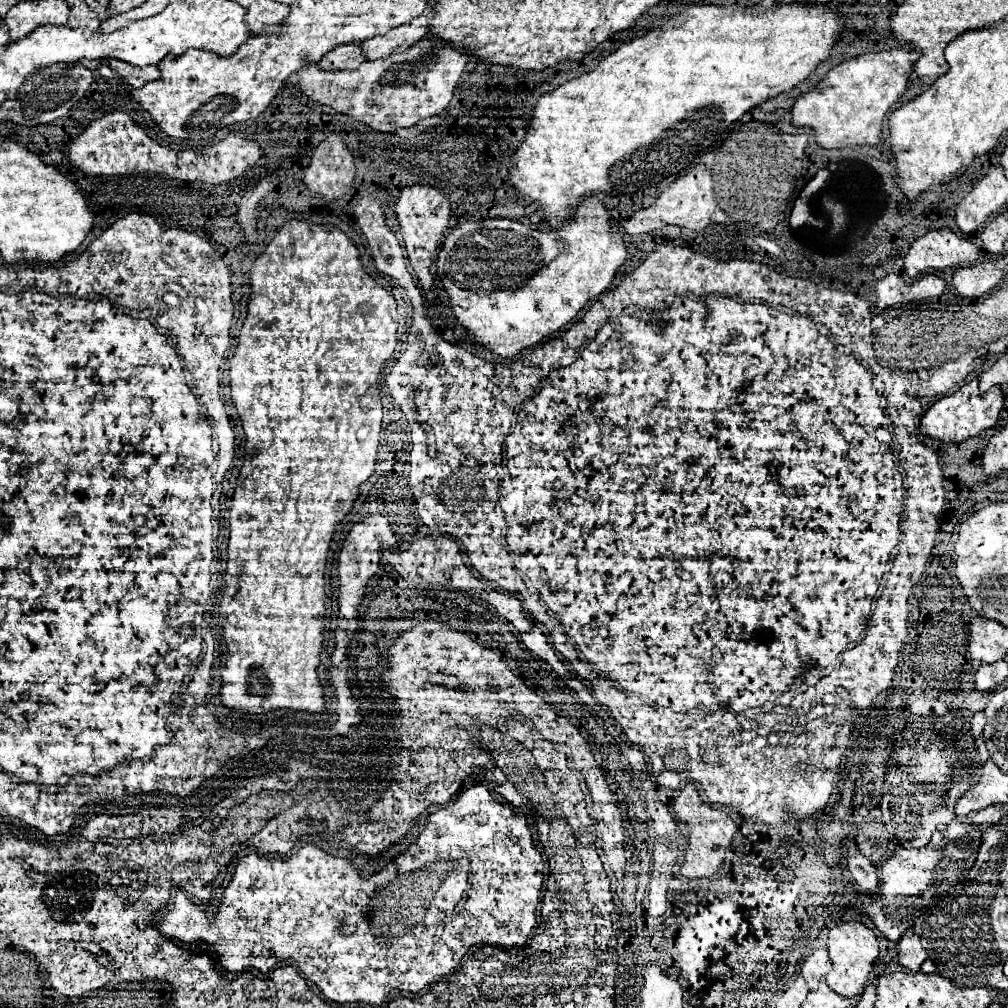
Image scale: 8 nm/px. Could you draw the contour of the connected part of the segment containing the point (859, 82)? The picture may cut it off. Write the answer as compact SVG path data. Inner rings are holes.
M893 48L877 54L863 54L831 68L827 76L791 108L791 124L813 128L817 146L849 148L877 144L881 140L881 122L889 108L907 90L913 64L921 58L919 50Z

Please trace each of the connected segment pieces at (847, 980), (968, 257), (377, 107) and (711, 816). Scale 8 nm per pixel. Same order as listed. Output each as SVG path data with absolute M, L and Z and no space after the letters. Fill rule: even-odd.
M843 922L827 932L827 950L833 960L833 968L825 974L825 980L833 992L845 998L861 994L879 954L879 938L873 934L873 930L861 922Z
M949 228L931 230L911 244L905 256L905 274L917 278L923 270L969 266L975 264L977 258L979 248L967 238L957 236Z
M423 38L403 54L393 54L389 58L379 58L373 62L363 62L357 70L337 70L337 72L323 72L317 64L305 66L297 72L297 86L299 90L309 96L317 104L331 106L339 114L347 114L355 118L357 122L379 130L379 132L393 132L397 128L411 128L421 118L435 116L447 108L447 104L453 98L453 90L461 78L461 72L465 64L469 62L467 54L461 54L459 50L451 48L449 44L443 44L439 38Z
M687 784L683 790L673 790L657 785L657 792L653 792L653 796L669 808L679 830L687 838L687 846L689 842L683 864L675 864L675 870L679 870L679 876L683 874L683 880L687 880L687 884L689 884L689 880L709 880L709 876L723 874L723 864L731 866L731 856L729 856L727 846L731 844L733 834L737 832L737 824L729 818L725 806L711 804L705 799L705 794L699 789L697 792L697 789L695 784ZM699 794L701 798L699 798Z

